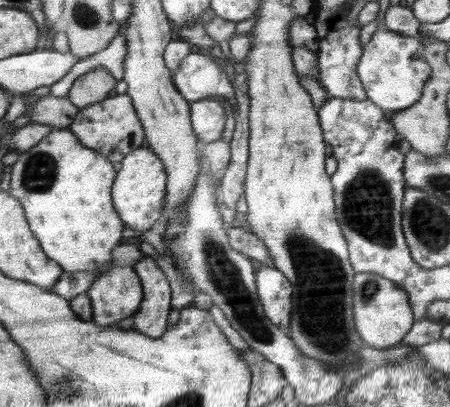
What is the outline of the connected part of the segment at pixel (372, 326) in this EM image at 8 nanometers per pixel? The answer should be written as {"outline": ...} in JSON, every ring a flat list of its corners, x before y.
{"outline":[[366,272,355,273,354,320,356,331,365,346,386,349,400,343,408,334,415,322,415,315,407,291,383,276]]}

